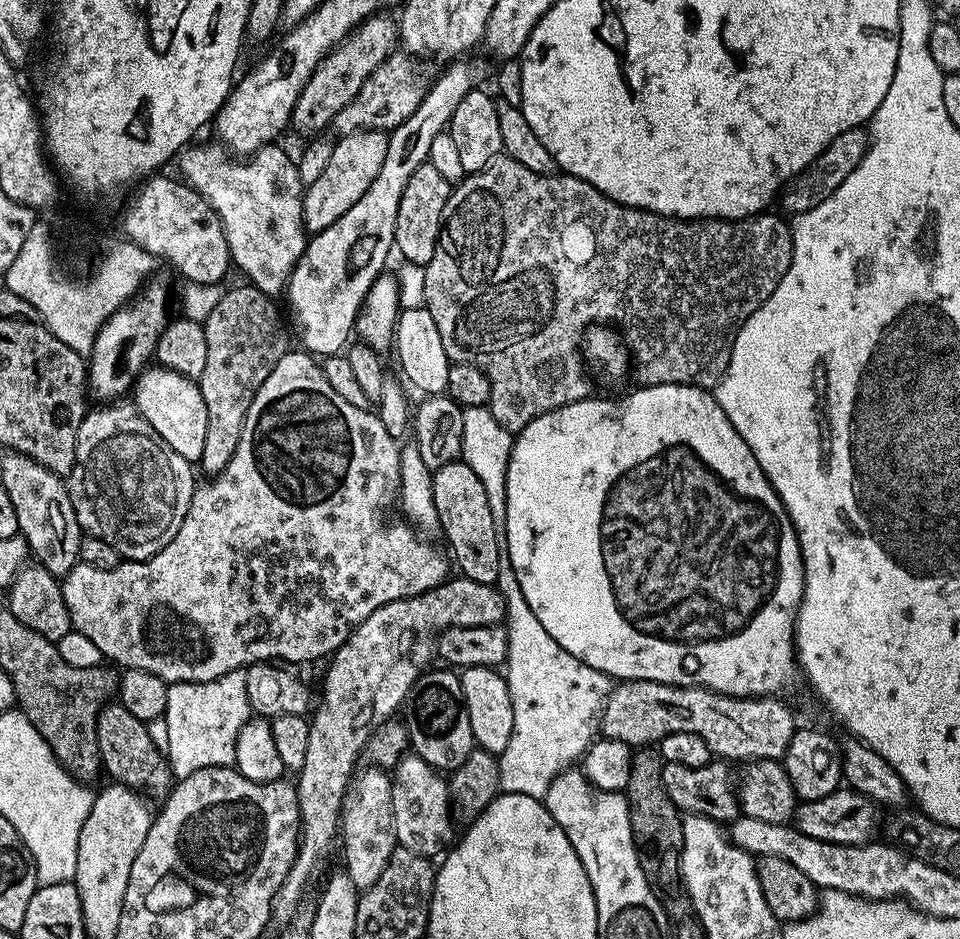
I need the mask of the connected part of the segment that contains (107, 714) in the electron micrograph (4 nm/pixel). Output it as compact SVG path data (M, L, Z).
M109 702L101 708L96 716L96 745L100 751L103 771L108 771L115 783L124 784L153 801L156 799L156 802L163 801L172 791L174 777L167 755L162 751L161 745L152 741L148 724L134 718L134 714L126 710L126 706L119 702Z

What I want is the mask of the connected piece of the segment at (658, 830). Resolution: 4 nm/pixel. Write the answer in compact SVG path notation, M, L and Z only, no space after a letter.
M640 746L632 752L632 769L626 789L628 813L636 853L640 855L642 874L646 874L650 890L660 899L660 905L667 912L669 921L688 920L688 915L693 910L680 873L680 855L684 849L682 813L674 806L674 802L670 802L666 786L662 786L664 763L655 747Z

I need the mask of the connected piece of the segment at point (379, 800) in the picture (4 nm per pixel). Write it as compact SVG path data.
M379 766L357 771L352 776L340 814L339 839L344 839L344 864L350 882L357 890L369 888L382 874L392 851L396 849L396 831L392 828L392 782Z

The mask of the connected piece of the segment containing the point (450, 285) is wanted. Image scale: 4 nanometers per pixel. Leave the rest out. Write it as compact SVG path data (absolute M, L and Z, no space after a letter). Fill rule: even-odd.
M498 155L488 163L481 172L465 175L459 184L455 185L446 202L444 211L444 226L440 230L440 240L436 243L434 258L423 265L426 286L424 287L423 307L428 308L430 315L442 338L442 347L453 364L466 362L478 366L486 378L490 378L490 398L487 408L507 432L520 432L534 418L546 414L550 410L558 410L567 404L579 400L587 400L593 395L592 380L584 373L585 361L582 359L582 341L589 328L596 326L615 326L622 333L622 339L628 346L630 364L636 368L636 376L641 385L650 384L693 384L695 388L705 390L715 389L720 379L726 374L728 363L732 357L732 347L738 338L738 330L774 294L778 282L790 270L792 261L792 229L789 221L783 215L748 216L744 220L714 220L701 218L685 220L679 216L663 216L657 212L648 212L644 208L631 208L619 204L602 194L590 182L577 176L557 174L534 174L534 170L522 166L522 162L514 162L514 158ZM541 268L548 272L552 279L552 320L536 320L536 280L532 276L520 276L523 272L532 272Z

